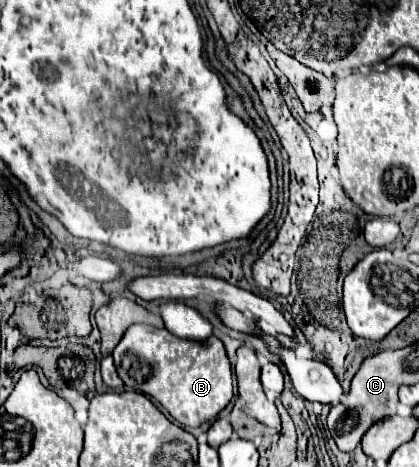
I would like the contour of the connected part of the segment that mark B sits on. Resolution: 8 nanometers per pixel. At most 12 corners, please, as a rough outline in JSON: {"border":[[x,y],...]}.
{"border":[[131,325],[113,351],[125,387],[185,427],[233,397],[223,343]]}

